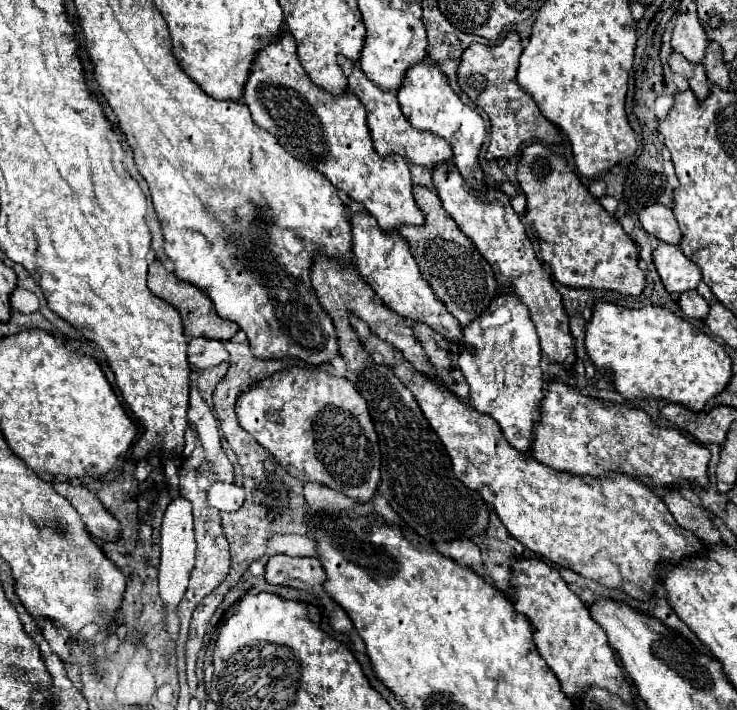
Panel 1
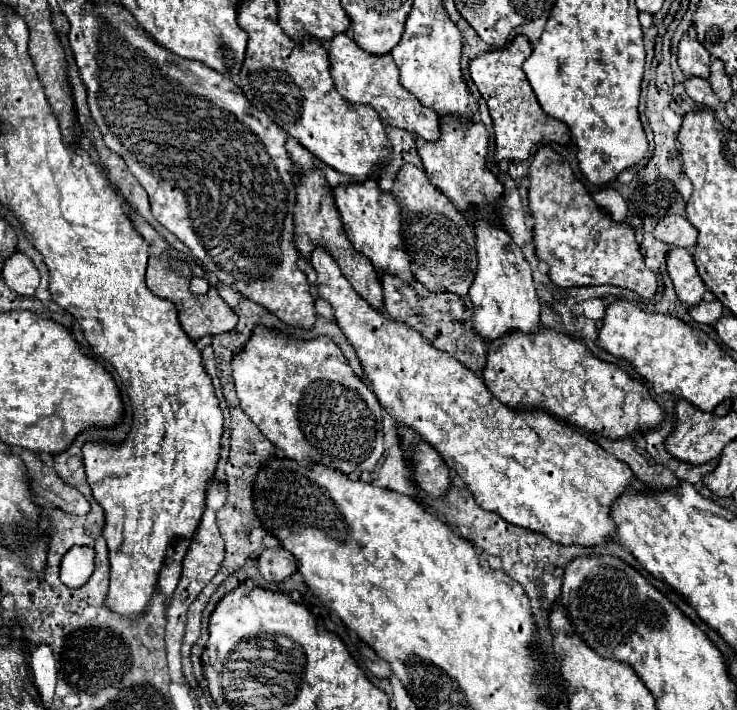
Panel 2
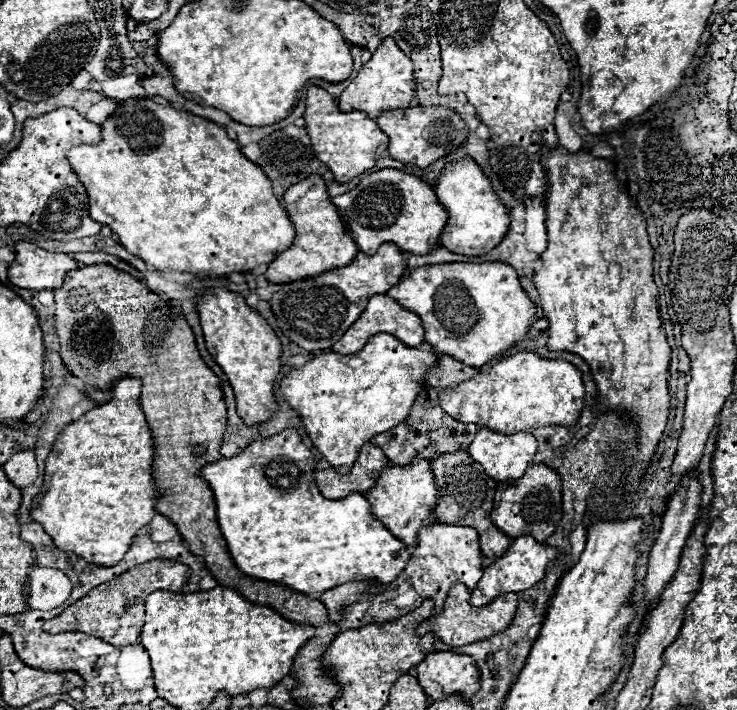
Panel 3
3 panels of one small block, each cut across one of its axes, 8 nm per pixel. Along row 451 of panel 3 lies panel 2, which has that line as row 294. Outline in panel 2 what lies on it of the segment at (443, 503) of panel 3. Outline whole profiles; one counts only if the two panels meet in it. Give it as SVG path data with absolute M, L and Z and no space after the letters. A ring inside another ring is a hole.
M404 164L400 168L392 186L392 194L396 196L402 210L402 240L404 250L410 256L414 278L430 292L462 290L458 296L466 296L476 270L474 228L468 216L464 216L464 212L460 212L448 196L430 184L424 170L412 164Z

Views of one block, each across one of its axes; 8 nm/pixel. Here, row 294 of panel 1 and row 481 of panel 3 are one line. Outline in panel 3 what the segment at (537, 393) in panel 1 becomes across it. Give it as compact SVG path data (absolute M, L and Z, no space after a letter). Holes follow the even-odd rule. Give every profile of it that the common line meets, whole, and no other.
M482 428L470 444L470 456L498 482L516 482L532 464L536 454L536 438L528 432L504 436Z

